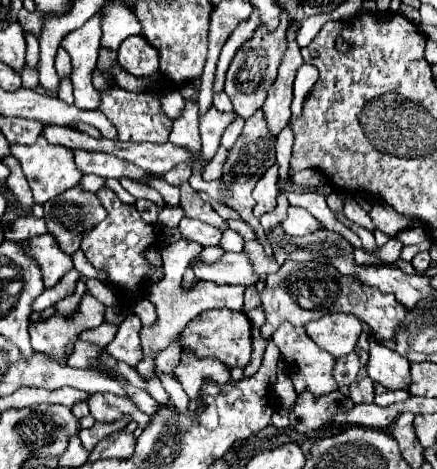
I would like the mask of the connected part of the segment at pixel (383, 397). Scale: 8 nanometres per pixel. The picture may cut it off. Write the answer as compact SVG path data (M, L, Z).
M376 384L376 404L378 406L390 406L390 404L394 404L394 402L402 402L402 400L406 400L410 394L406 392L406 390L388 390L388 388L384 388L382 384Z

